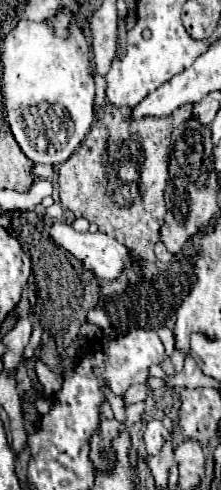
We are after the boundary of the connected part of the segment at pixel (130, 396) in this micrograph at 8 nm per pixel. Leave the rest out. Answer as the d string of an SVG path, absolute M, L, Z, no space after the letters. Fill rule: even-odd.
M135 385L135 387L129 387L125 391L123 401L125 401L125 405L133 405L133 403L141 403L145 397L147 397L147 387L145 385Z

